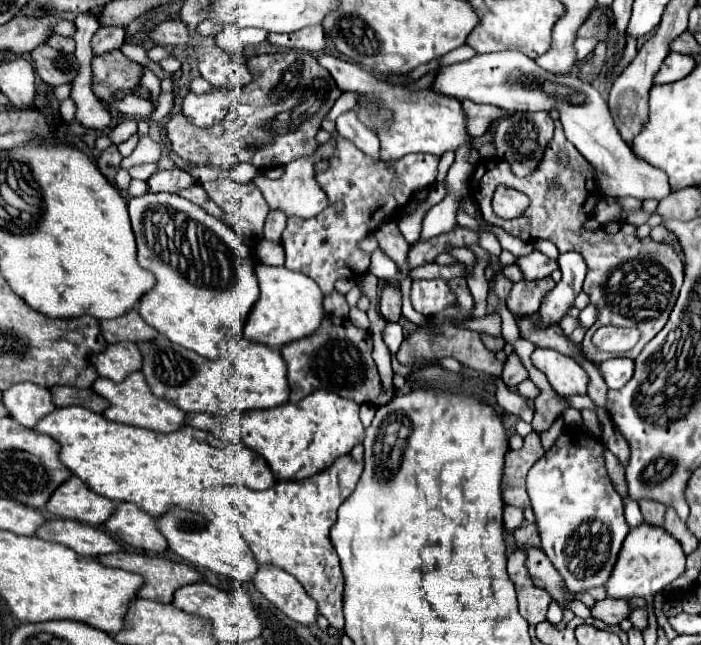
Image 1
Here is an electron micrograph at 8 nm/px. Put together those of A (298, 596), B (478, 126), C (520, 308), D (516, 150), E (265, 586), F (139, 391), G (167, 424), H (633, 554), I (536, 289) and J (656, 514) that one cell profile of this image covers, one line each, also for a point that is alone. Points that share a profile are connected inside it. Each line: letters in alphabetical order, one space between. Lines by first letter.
A E
B
C I
D
F G
H
J

